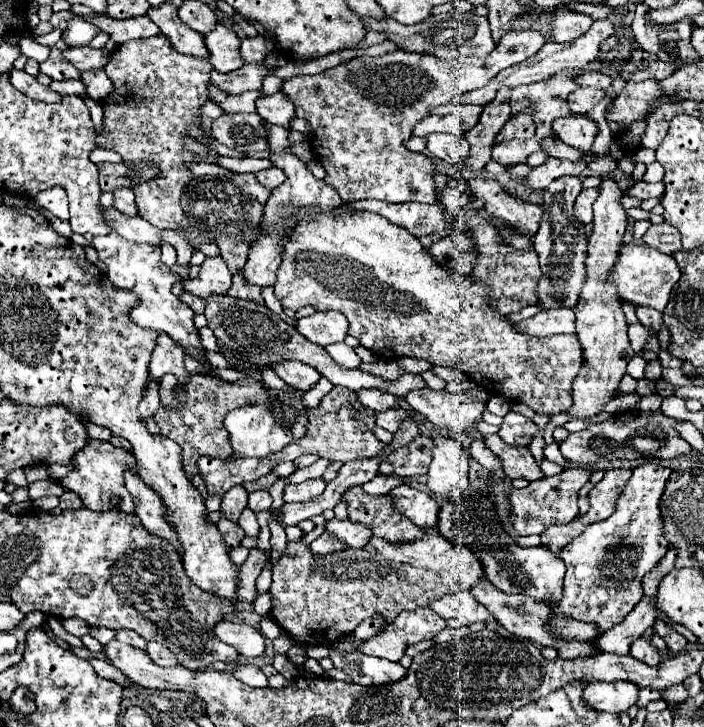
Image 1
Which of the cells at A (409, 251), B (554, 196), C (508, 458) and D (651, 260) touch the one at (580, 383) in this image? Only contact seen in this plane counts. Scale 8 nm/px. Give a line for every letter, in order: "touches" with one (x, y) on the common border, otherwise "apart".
A: touches (577, 372)
B: touches (585, 274)
C: apart
D: touches (612, 274)

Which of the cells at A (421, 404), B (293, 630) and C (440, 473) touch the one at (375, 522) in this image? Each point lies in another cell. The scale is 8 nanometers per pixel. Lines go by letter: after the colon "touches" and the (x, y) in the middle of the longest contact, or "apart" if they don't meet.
A: apart
B: touches (397, 542)
C: apart

